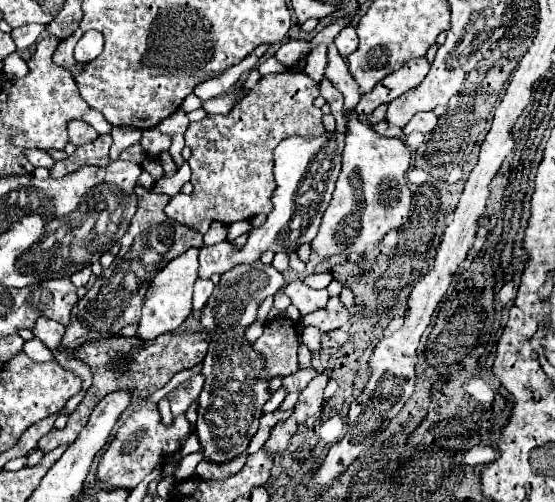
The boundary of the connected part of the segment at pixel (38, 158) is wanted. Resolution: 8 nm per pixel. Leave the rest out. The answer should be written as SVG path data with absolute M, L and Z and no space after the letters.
M26 150L26 158L30 160L32 166L44 166L44 168L50 168L54 164L54 160L46 154L46 152L32 152L32 150Z

